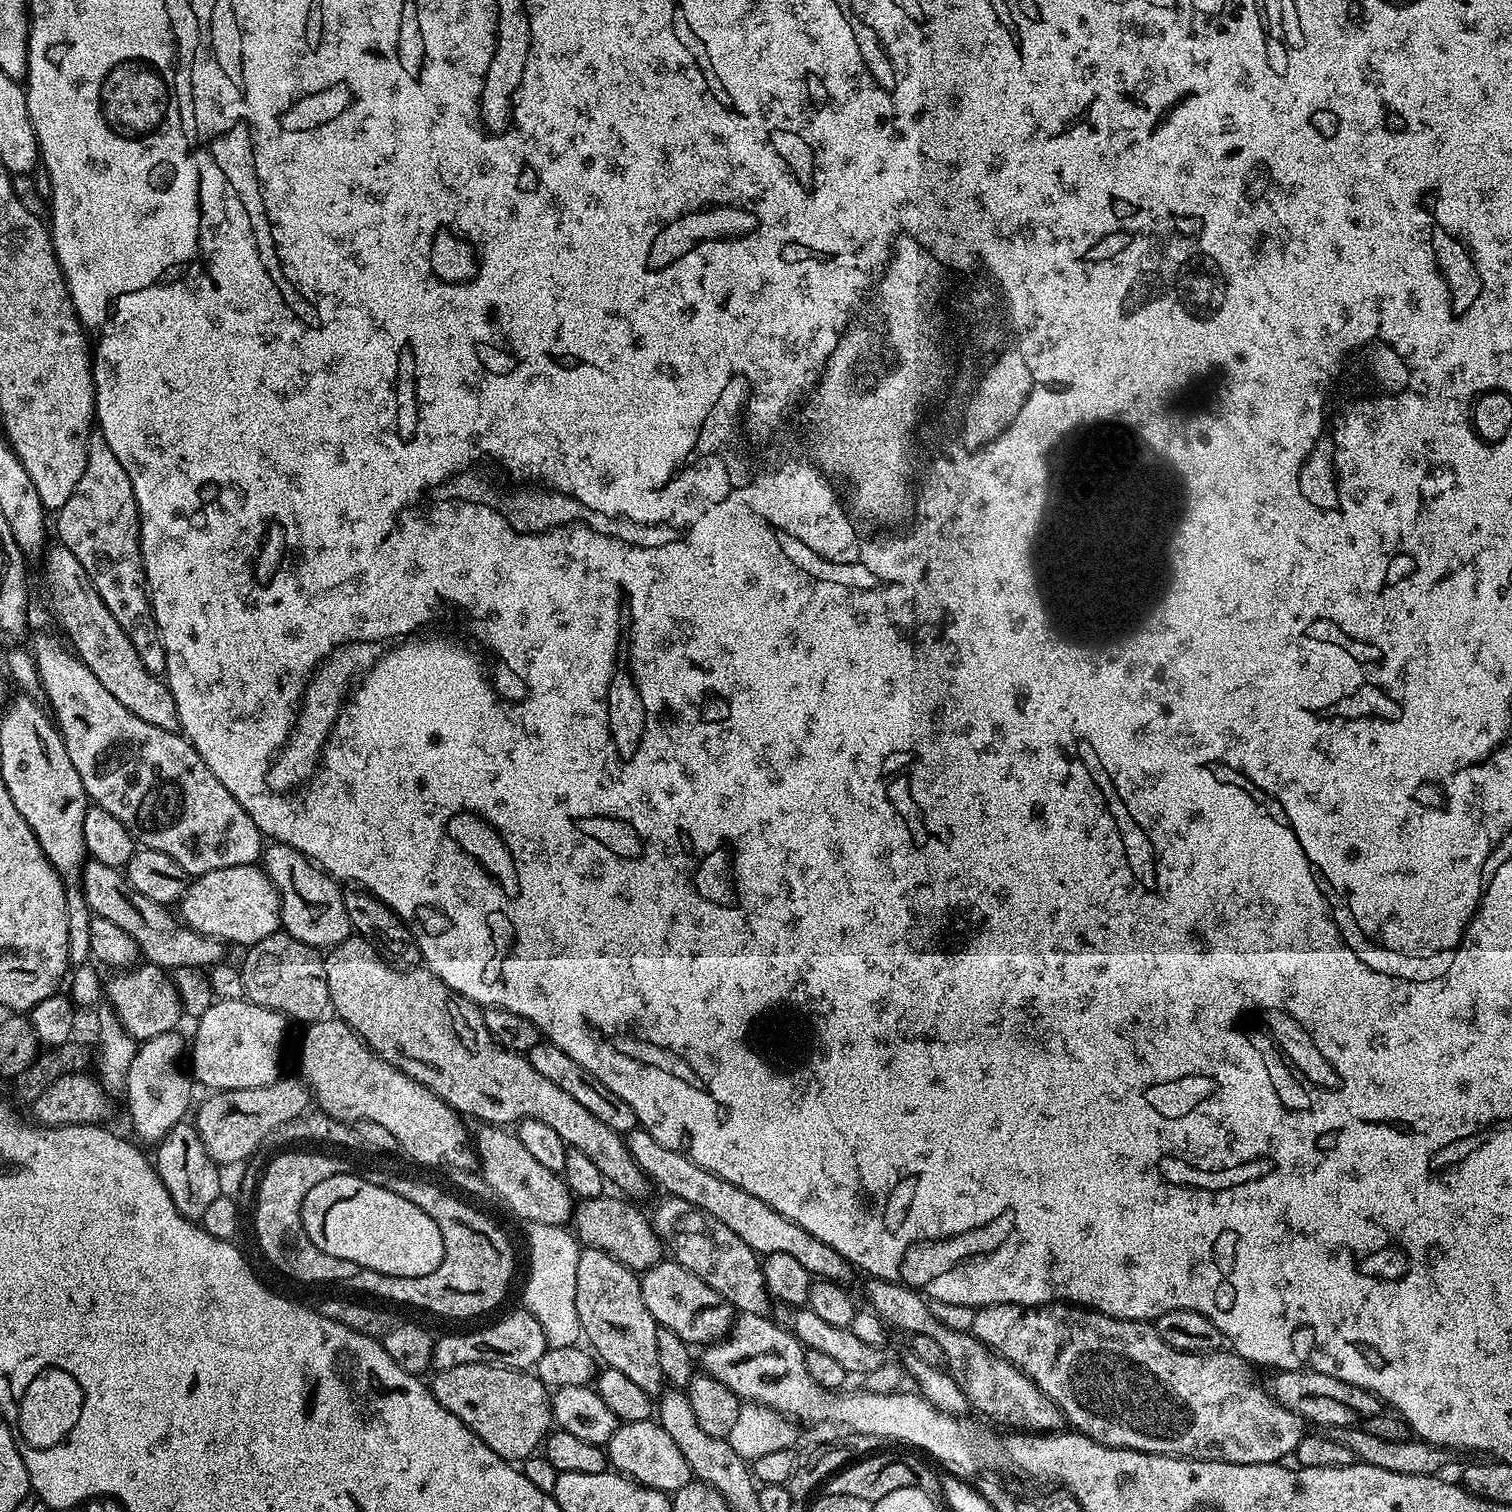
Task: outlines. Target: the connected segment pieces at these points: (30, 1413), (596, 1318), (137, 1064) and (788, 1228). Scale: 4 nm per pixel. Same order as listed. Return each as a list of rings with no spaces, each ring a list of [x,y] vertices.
[[[56,1369],[41,1373],[27,1387],[26,1394],[17,1405],[14,1422],[19,1441],[25,1447],[36,1451],[57,1445],[58,1442],[67,1439],[70,1430],[77,1424],[83,1405],[84,1391],[72,1375]]]
[[[581,1247],[578,1258],[576,1305],[583,1339],[607,1367],[619,1370],[647,1396],[656,1398],[665,1391],[666,1381],[658,1366],[657,1322],[642,1302],[640,1276],[597,1248]]]
[[[173,1030],[158,1034],[158,1038],[143,1041],[137,1047],[129,1073],[126,1074],[123,1091],[128,1094],[128,1116],[132,1119],[133,1130],[136,1131],[135,1139],[145,1140],[151,1146],[159,1145],[164,1135],[187,1117],[184,1115],[187,1114],[188,1107],[189,1112],[193,1107],[193,1081],[185,1069],[185,1073],[180,1069],[180,1059],[183,1056],[185,1059],[186,1056],[186,1040],[178,1033],[179,1031]]]
[[[740,1194],[740,1200],[744,1200],[744,1204],[748,1206],[748,1234],[744,1234],[743,1240],[752,1250],[757,1252],[757,1255],[765,1256],[770,1253],[793,1255],[814,1278],[837,1282],[848,1281],[852,1266],[833,1247],[824,1242],[819,1242],[818,1238],[814,1238],[812,1234],[807,1233],[797,1223],[790,1222],[784,1215],[778,1214],[760,1198],[756,1198],[752,1194],[749,1196]]]

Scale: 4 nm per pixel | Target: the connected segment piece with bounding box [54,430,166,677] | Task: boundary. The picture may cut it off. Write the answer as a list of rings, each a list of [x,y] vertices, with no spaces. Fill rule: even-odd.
[[[93,431],[92,435],[88,437],[86,470],[82,474],[74,494],[70,494],[70,502],[66,502],[66,506],[59,508],[55,516],[56,528],[54,524],[54,532],[55,535],[56,532],[60,535],[57,536],[59,543],[63,544],[66,550],[70,550],[74,554],[74,558],[78,558],[78,562],[82,562],[82,566],[86,570],[88,577],[92,579],[92,584],[98,590],[102,602],[106,602],[106,610],[110,610],[110,614],[114,614],[115,620],[118,621],[118,626],[122,626],[122,630],[126,630],[126,638],[130,638],[130,642],[134,642],[134,650],[138,650],[138,658],[142,658],[142,666],[146,666],[146,670],[150,670],[152,676],[163,677],[166,673],[166,646],[160,637],[160,628],[156,624],[156,619],[152,613],[152,604],[148,601],[148,586],[144,582],[144,563],[140,553],[140,511],[138,510],[138,502],[134,498],[134,486],[130,486],[130,478],[126,474],[126,470],[122,470],[122,462],[118,462],[118,458],[114,458],[114,450],[110,450],[110,446],[106,446],[106,438],[100,431]]]

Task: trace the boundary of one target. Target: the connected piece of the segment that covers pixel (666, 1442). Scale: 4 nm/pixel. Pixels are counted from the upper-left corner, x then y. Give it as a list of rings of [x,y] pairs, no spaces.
[[[652,1418],[621,1423],[608,1440],[606,1451],[609,1465],[620,1475],[629,1476],[637,1484],[645,1484],[659,1492],[677,1492],[694,1479],[682,1450],[678,1450],[670,1434],[666,1434],[666,1430]]]

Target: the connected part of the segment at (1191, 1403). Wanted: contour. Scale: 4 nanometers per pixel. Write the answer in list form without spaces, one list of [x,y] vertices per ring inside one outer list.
[[[1067,1302],[1041,1304],[1035,1308],[1023,1308],[1020,1304],[991,1304],[976,1309],[970,1331],[1003,1360],[1009,1360],[1015,1368],[1021,1368],[1060,1407],[1060,1413],[1075,1431],[1089,1436],[1099,1444],[1105,1444],[1107,1448],[1129,1448],[1135,1452],[1152,1452],[1156,1456],[1182,1456],[1194,1460],[1225,1460],[1231,1464],[1275,1464],[1283,1461],[1283,1456],[1291,1457],[1298,1442],[1306,1434],[1305,1421],[1301,1420],[1298,1414],[1286,1410],[1286,1406],[1282,1406],[1272,1397],[1271,1391],[1259,1392],[1252,1385],[1253,1369],[1241,1356],[1231,1350],[1179,1352],[1162,1342],[1151,1323],[1142,1320],[1119,1320]]]

